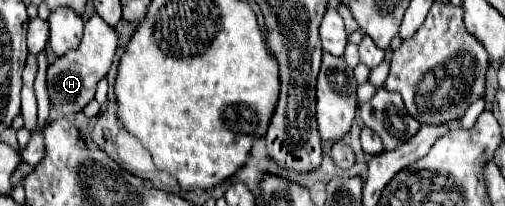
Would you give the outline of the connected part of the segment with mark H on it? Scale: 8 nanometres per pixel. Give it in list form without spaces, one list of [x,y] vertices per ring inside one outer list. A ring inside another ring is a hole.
[[[92,16],[84,24],[84,36],[80,40],[80,48],[66,52],[64,56],[56,58],[46,72],[46,90],[50,96],[50,106],[62,110],[66,116],[82,110],[92,98],[100,78],[106,76],[108,68],[112,66],[112,58],[118,46],[118,36],[114,28],[110,28],[100,16]]]

